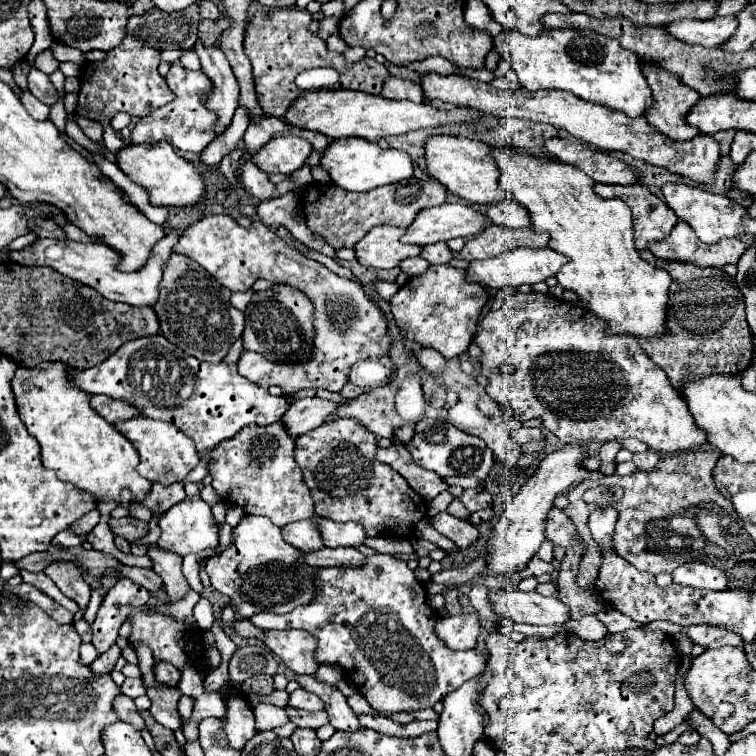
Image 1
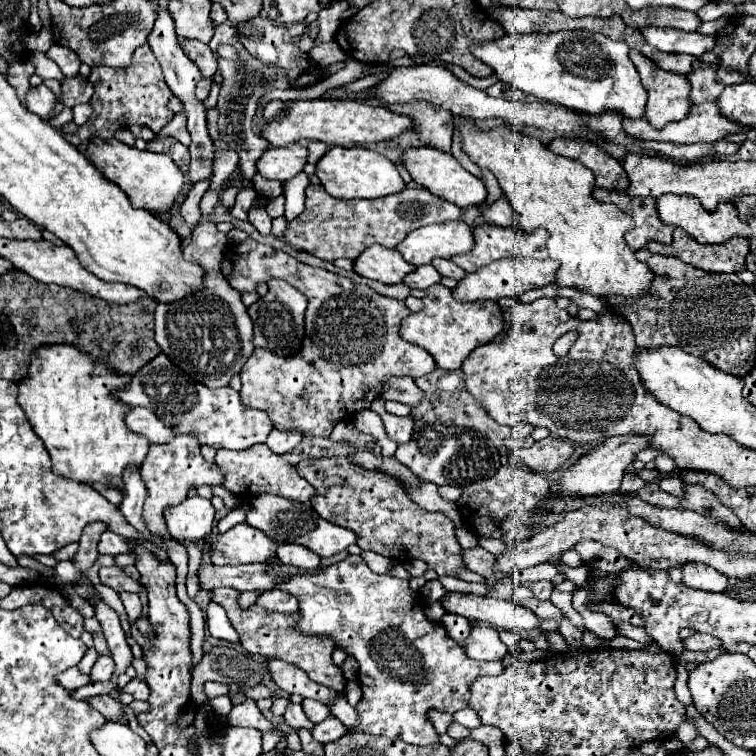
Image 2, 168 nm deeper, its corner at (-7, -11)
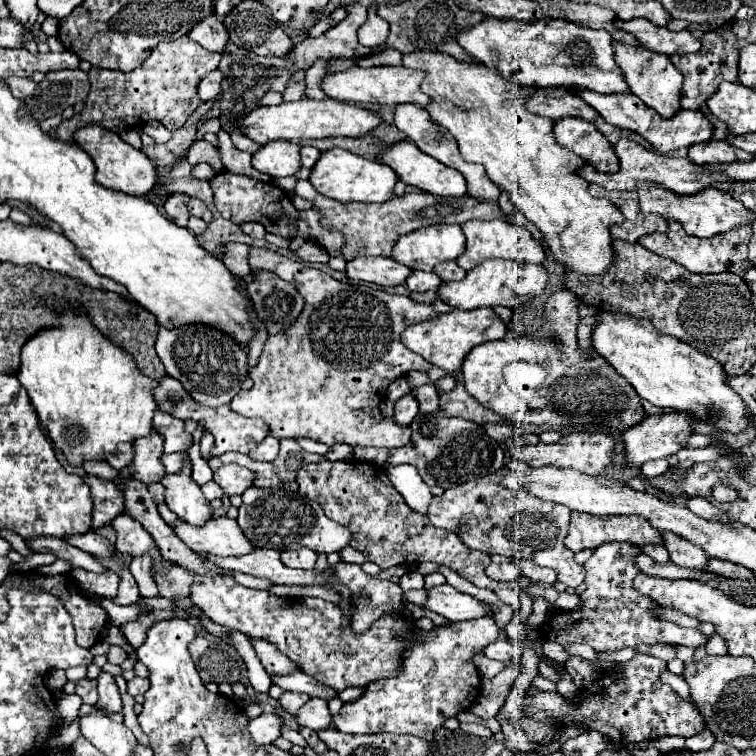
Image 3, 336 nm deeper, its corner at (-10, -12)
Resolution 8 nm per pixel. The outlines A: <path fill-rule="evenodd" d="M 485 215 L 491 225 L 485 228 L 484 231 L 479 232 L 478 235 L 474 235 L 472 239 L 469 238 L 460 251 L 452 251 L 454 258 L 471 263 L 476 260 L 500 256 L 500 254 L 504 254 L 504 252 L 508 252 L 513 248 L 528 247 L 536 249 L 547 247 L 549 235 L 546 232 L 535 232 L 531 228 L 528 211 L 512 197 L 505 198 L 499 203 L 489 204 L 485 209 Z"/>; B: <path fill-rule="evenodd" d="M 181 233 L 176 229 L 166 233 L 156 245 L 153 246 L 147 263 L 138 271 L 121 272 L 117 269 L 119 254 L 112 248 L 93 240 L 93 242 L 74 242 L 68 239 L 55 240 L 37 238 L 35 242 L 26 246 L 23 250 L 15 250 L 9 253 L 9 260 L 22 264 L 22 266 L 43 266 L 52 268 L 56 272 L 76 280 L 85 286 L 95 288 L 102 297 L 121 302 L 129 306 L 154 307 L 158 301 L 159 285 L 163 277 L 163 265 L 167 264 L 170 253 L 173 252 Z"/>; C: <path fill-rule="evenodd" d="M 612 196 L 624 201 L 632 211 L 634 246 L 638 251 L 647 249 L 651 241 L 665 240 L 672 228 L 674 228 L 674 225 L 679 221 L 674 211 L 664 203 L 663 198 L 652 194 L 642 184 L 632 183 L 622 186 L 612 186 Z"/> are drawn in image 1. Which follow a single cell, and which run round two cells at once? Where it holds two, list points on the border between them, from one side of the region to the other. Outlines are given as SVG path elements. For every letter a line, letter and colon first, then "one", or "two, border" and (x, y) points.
A: two, border (491, 223), (499, 223), (512, 228), (530, 227)
B: one
C: one

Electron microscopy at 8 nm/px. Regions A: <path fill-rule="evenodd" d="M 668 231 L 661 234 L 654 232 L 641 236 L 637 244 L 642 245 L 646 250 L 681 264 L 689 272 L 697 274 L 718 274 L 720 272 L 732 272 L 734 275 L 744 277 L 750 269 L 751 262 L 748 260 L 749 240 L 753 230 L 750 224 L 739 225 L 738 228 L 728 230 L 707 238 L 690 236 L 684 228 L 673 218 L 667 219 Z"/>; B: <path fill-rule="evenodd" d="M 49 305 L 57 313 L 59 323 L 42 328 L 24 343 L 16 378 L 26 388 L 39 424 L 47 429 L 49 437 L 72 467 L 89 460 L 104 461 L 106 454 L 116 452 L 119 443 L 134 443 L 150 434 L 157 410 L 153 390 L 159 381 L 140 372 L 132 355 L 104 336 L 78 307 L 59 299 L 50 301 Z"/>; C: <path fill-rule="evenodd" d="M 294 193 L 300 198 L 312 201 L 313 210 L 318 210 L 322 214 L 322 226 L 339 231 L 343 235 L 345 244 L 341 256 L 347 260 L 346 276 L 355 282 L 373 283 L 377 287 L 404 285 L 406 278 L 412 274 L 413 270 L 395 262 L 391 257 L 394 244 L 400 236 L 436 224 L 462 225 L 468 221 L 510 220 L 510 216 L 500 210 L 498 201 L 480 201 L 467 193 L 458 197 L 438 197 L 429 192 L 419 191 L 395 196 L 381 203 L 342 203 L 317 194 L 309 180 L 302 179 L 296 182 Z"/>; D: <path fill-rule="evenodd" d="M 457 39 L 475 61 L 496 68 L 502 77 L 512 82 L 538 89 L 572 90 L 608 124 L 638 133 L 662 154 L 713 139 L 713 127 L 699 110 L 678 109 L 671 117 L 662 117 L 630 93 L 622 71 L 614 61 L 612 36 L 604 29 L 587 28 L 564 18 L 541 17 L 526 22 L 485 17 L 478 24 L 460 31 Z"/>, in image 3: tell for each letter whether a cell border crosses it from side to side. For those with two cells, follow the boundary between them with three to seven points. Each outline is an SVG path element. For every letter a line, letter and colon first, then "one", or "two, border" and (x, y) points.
A: one
B: one
C: two, border (390, 257), (356, 256), (347, 261)
D: two, border (571, 89), (575, 86), (580, 86), (600, 93), (629, 91)

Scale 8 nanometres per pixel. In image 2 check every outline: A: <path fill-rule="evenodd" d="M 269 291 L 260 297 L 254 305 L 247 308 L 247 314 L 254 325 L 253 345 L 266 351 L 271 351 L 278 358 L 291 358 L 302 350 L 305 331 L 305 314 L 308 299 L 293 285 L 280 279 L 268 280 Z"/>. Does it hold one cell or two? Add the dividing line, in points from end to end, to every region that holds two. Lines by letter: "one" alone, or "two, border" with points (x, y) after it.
A: one

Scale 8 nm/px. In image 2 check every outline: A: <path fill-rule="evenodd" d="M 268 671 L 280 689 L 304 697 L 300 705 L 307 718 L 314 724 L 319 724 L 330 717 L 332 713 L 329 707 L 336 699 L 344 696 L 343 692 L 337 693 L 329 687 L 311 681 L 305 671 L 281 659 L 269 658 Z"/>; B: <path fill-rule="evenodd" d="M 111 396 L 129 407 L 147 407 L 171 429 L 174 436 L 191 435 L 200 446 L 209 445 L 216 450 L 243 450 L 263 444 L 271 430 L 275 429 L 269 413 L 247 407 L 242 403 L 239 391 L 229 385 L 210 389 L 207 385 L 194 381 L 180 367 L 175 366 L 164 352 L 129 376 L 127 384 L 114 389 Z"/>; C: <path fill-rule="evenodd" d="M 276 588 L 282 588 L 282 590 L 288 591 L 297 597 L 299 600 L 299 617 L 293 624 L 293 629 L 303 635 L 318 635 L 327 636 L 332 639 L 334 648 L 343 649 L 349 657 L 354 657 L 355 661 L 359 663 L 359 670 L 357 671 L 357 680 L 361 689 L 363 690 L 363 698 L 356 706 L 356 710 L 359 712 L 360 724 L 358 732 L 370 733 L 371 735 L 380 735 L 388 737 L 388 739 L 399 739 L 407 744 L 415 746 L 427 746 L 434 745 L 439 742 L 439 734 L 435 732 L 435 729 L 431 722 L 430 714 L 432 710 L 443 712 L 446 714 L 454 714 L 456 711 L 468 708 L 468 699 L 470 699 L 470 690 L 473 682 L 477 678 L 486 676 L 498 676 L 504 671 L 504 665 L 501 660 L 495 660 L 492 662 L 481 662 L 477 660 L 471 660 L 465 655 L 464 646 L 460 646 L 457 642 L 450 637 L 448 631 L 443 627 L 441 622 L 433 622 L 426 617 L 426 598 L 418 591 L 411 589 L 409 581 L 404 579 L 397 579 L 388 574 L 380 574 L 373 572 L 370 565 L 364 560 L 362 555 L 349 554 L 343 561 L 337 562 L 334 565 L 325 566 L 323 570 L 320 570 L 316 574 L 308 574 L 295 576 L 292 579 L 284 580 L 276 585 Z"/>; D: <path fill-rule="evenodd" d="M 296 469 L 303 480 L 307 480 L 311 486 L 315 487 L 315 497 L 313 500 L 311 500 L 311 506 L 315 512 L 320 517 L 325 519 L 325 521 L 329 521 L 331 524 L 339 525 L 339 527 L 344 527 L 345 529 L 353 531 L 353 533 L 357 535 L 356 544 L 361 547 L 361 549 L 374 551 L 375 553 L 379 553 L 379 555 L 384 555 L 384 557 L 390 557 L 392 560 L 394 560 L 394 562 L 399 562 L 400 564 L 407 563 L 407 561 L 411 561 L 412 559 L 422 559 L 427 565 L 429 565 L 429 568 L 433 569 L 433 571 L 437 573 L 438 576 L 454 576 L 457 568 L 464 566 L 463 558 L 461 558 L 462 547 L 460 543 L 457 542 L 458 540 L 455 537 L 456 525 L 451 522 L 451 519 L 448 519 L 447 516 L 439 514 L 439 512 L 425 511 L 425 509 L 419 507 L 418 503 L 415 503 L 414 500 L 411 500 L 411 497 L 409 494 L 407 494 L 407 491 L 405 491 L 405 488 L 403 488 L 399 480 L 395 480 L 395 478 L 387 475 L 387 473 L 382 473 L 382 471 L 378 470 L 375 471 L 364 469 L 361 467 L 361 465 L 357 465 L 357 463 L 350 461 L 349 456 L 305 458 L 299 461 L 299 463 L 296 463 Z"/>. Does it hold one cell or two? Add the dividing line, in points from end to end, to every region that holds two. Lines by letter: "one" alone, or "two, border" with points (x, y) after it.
A: two, border (304, 698), (319, 700), (328, 707)
B: one
C: one
D: one

